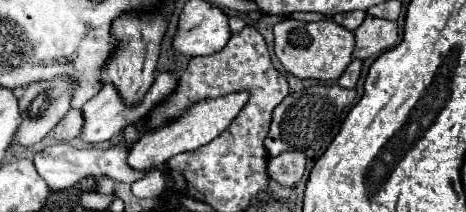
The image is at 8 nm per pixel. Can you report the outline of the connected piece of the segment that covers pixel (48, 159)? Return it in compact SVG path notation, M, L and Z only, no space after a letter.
M129 124L127 128L123 128L123 140L121 144L117 146L111 146L107 150L99 150L99 148L87 148L87 150L79 150L79 148L73 148L69 144L55 144L55 146L49 146L41 152L35 154L33 162L35 162L35 168L39 172L39 176L43 176L43 180L47 182L47 186L51 190L65 190L65 188L71 188L73 184L77 184L79 180L83 180L85 176L111 176L113 180L119 180L119 182L135 182L139 180L145 172L135 172L129 168L127 164L127 154L129 154L129 148L139 140L139 130L135 124Z

